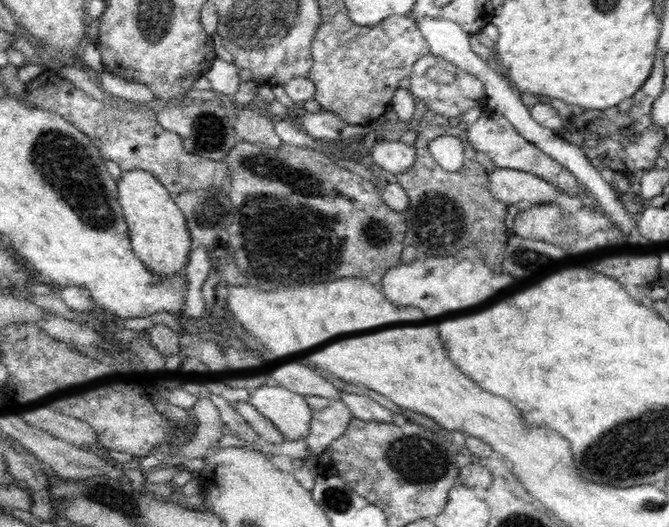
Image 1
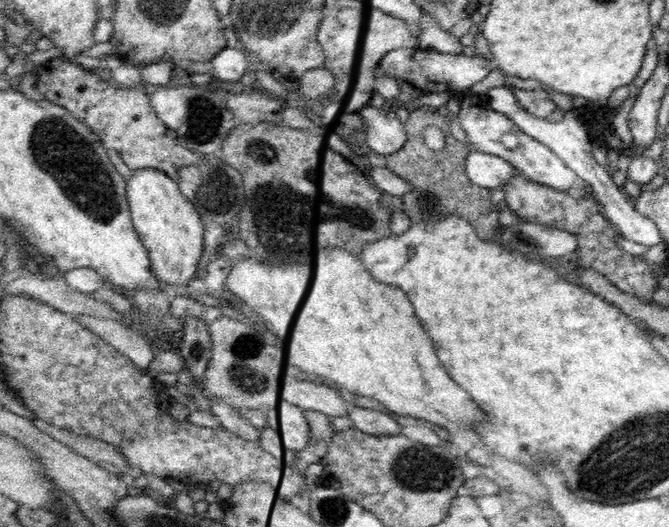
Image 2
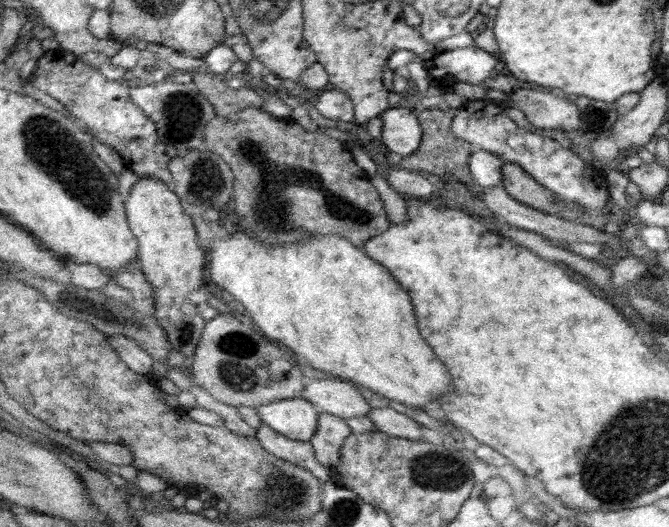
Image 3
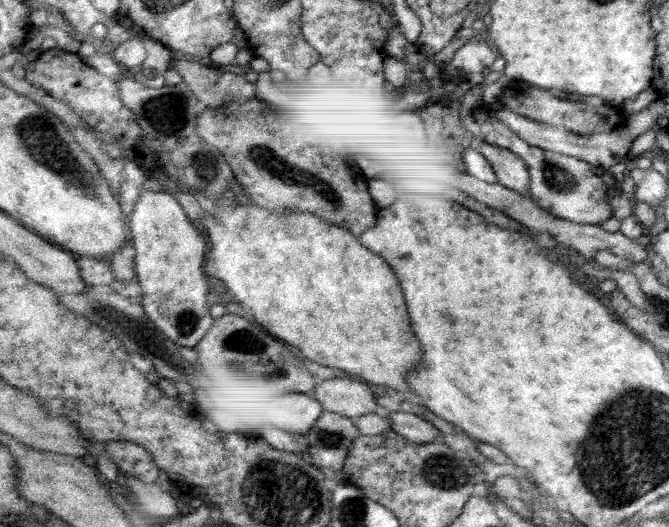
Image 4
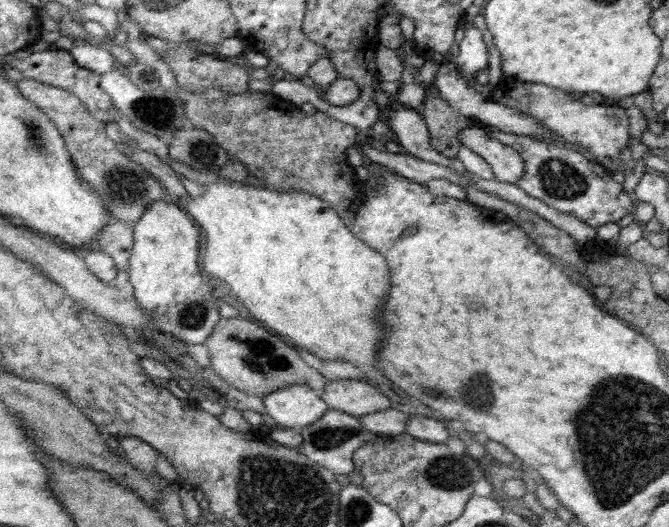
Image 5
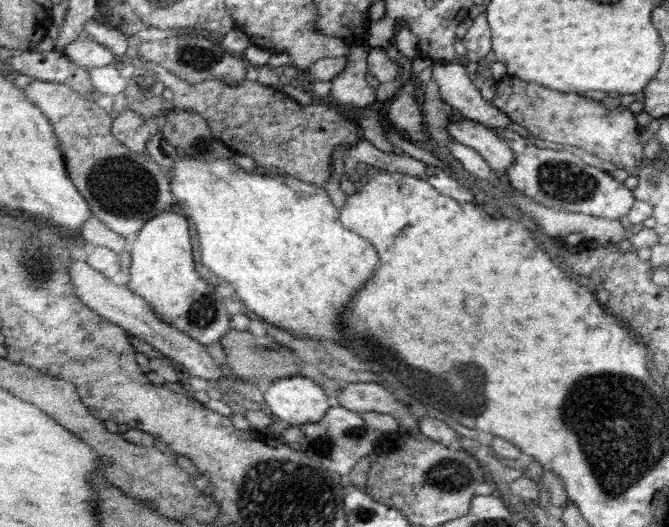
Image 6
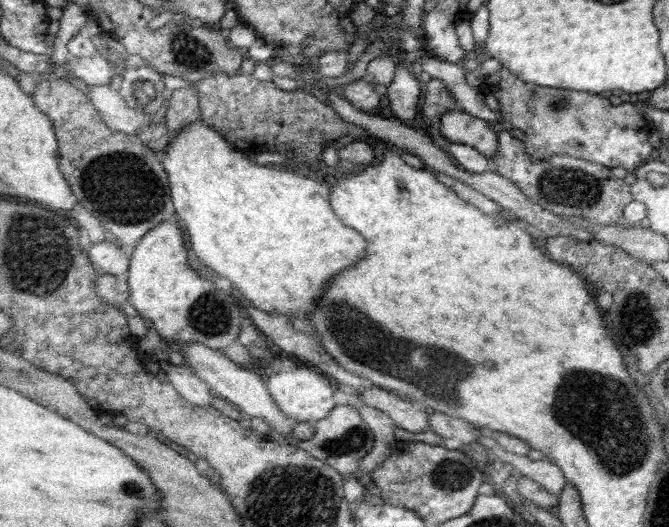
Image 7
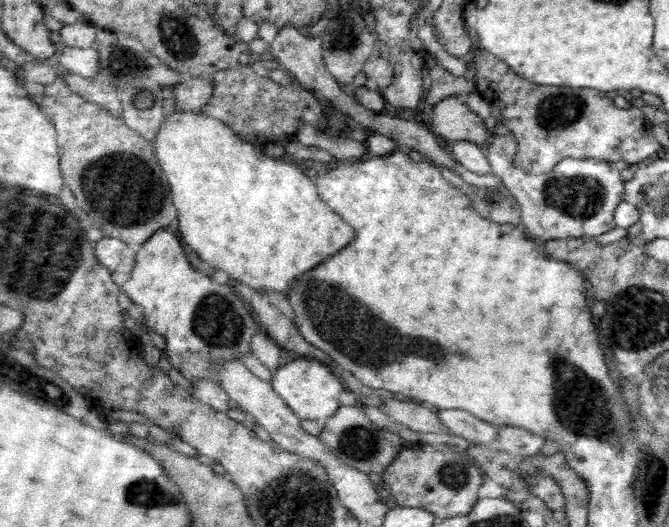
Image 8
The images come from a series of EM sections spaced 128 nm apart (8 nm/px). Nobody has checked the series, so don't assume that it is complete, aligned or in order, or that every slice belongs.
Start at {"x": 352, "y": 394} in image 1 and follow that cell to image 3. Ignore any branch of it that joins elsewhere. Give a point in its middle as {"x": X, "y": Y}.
{"x": 387, "y": 420}

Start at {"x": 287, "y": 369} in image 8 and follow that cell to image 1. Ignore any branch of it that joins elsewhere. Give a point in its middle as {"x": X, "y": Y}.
{"x": 290, "y": 412}

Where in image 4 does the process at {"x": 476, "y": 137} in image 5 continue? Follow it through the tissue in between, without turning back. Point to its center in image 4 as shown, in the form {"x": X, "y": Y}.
{"x": 513, "y": 171}

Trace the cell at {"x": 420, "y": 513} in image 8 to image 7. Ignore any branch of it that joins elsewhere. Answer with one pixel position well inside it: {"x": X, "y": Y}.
{"x": 393, "y": 524}

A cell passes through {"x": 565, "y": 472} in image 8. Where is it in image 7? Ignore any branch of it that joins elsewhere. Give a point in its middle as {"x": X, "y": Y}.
{"x": 569, "y": 511}

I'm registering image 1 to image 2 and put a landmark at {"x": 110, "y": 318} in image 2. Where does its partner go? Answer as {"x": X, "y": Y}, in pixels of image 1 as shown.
{"x": 106, "y": 335}

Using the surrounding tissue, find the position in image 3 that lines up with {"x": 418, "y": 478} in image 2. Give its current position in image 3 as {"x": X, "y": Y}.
{"x": 426, "y": 479}

